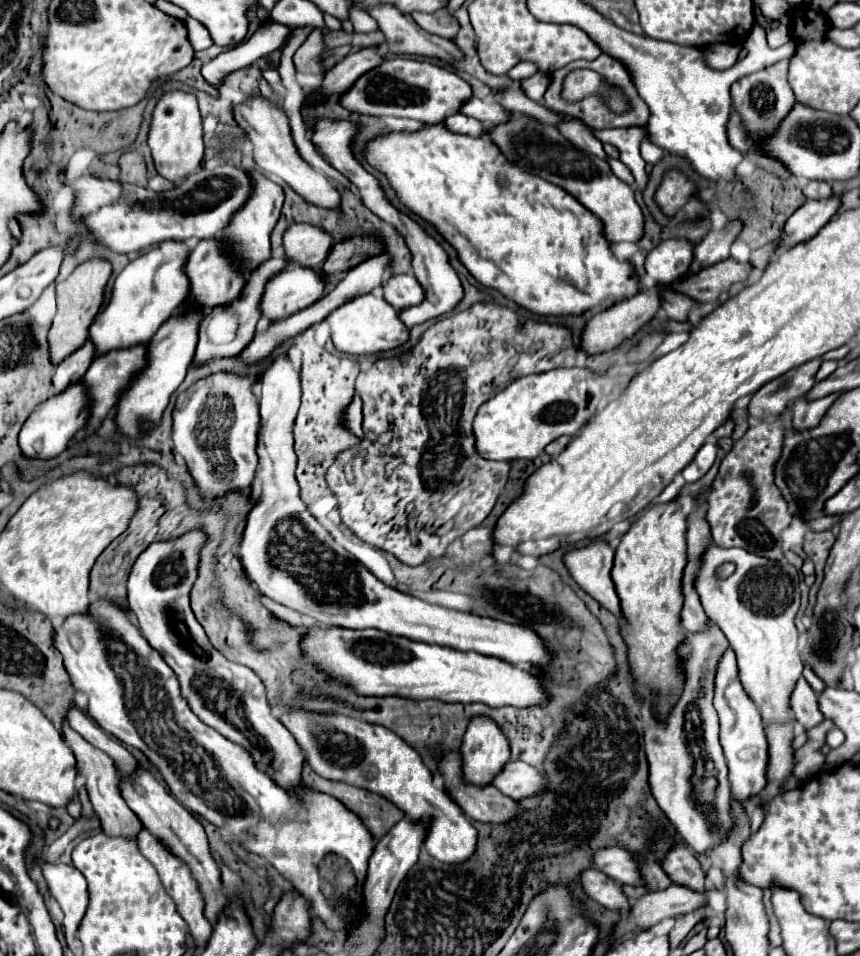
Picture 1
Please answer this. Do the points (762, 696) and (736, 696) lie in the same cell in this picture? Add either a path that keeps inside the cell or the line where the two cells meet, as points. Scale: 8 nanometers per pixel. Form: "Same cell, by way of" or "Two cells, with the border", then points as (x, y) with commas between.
Two cells, with the border (736, 657), (740, 681), (748, 697), (752, 699), (760, 710), (760, 715), (765, 723), (764, 731), (766, 736)

